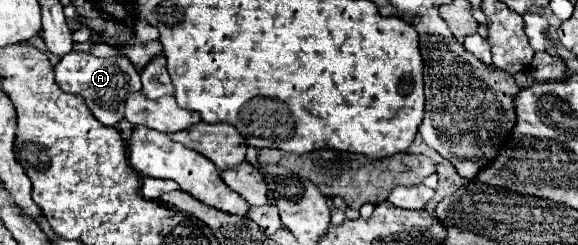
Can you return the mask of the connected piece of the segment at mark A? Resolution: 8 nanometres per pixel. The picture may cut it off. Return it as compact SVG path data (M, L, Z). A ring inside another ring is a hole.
M70 52L54 66L54 72L58 86L64 92L82 96L94 118L104 126L116 126L124 118L124 104L128 96L142 88L136 68L124 56L96 58L90 52Z

